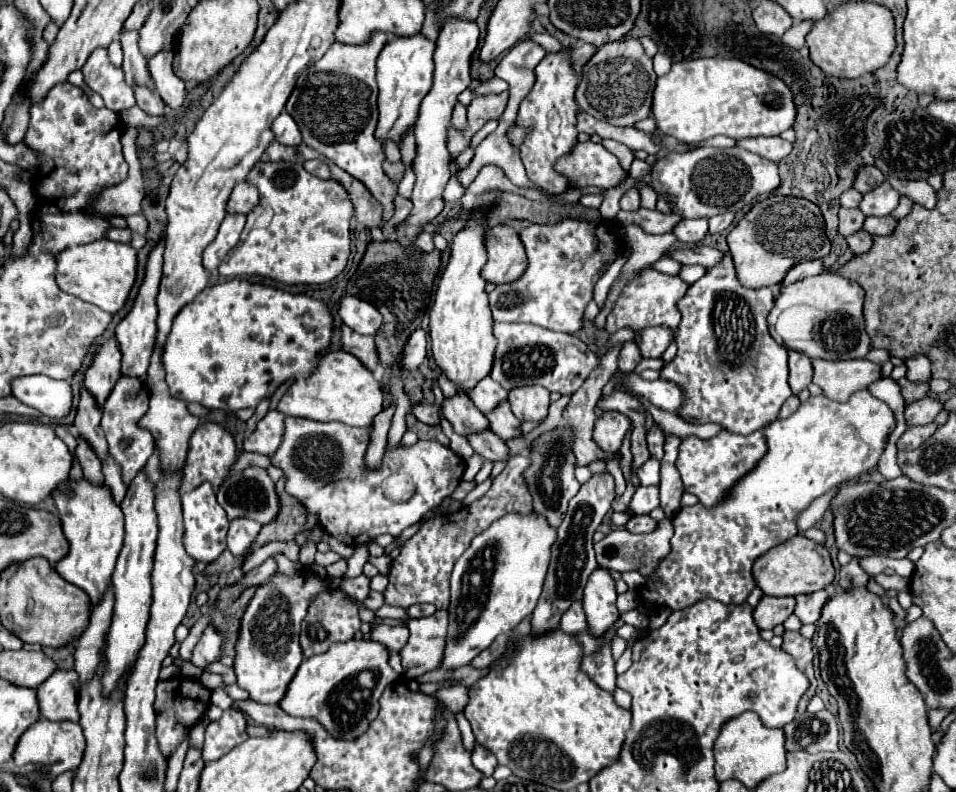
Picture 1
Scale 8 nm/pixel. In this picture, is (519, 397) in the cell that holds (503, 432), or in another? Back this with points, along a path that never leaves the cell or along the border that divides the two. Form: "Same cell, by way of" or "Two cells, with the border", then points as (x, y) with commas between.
Two cells, with the border (507, 399), (509, 400), (514, 416), (516, 416), (518, 420), (521, 420), (521, 423)

